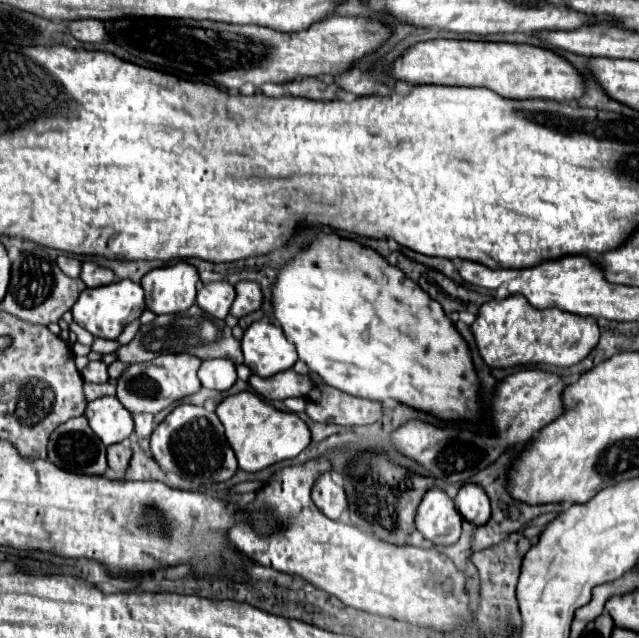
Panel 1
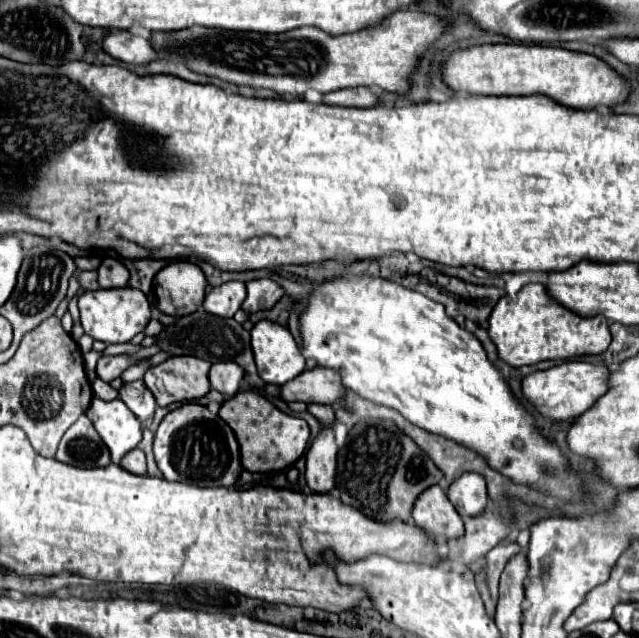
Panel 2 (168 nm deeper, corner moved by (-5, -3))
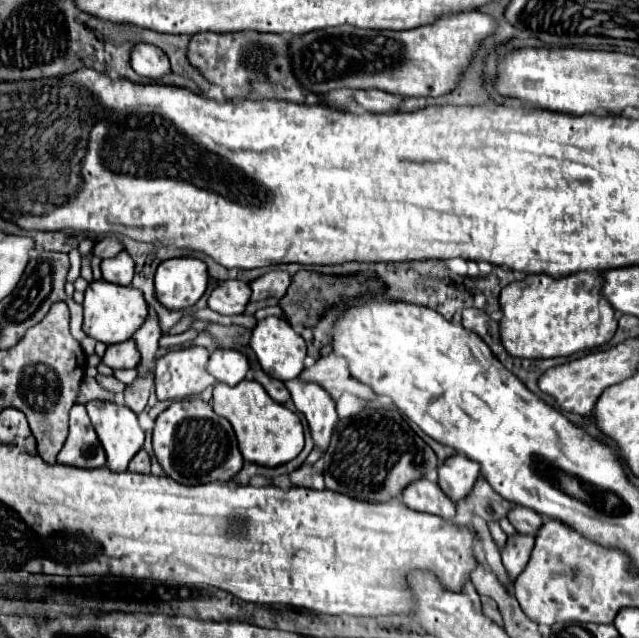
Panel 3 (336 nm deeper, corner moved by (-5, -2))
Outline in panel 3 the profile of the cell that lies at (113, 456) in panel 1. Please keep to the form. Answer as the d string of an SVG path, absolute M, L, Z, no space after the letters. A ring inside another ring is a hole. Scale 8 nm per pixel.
M139 450L129 462L129 470L139 472L139 474L149 474L149 454L145 450Z

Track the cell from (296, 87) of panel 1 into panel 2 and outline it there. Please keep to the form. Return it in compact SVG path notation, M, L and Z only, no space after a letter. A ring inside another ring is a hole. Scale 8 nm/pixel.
M367 87L357 89L341 89L325 95L327 105L343 105L343 107L375 107L379 103L379 95Z

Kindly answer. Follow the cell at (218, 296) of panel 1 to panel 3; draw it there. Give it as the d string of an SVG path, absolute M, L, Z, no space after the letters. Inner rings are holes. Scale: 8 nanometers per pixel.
M225 280L215 286L215 290L207 300L207 306L223 316L235 316L235 314L243 314L249 302L249 296L251 296L251 290L247 282Z

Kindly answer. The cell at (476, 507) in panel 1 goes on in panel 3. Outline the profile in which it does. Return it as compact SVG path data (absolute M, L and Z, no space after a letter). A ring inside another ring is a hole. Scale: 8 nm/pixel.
M461 454L447 458L443 466L439 466L439 486L453 502L463 500L473 490L477 476L479 476L477 462Z

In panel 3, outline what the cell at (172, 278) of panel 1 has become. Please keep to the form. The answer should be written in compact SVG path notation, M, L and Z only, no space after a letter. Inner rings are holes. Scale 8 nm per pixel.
M171 258L155 274L155 296L167 310L193 306L207 288L207 266L197 258Z

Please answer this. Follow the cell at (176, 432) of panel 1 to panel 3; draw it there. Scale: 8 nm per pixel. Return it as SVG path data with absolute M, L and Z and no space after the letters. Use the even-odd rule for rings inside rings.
M201 398L173 402L157 416L153 428L153 452L165 474L179 484L229 482L243 468L243 456L237 448L231 424L217 416L211 404Z

